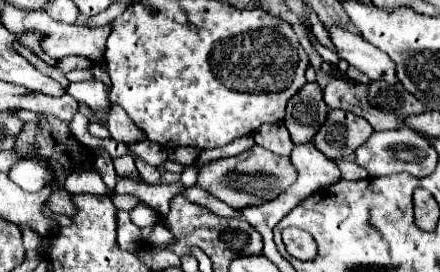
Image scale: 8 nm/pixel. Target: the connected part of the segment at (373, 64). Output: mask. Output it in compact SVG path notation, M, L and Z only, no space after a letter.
M328 27L328 35L338 55L348 61L352 67L366 73L370 79L396 83L396 67L386 57L384 51L376 49L372 43L364 41L360 35L354 35L342 27Z

